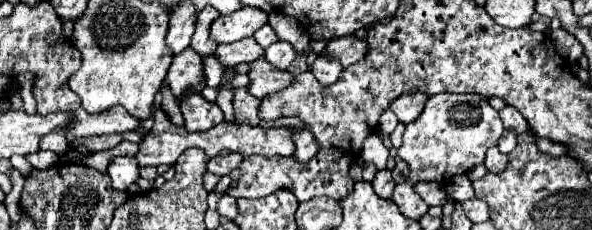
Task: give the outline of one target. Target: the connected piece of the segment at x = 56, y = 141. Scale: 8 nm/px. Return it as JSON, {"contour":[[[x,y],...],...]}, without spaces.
{"contour":[[[55,130],[55,134],[47,134],[47,136],[43,136],[43,140],[41,140],[41,150],[53,150],[53,152],[57,152],[57,154],[63,154],[63,152],[67,152],[67,142],[65,142],[65,134],[59,130]]]}

